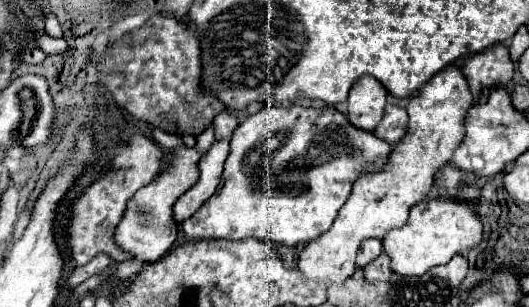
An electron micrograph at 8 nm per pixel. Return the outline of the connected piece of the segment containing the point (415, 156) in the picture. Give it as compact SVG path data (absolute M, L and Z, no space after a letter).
M457 64L435 74L419 90L405 108L409 114L407 134L395 144L387 164L379 172L365 172L355 180L351 196L339 210L329 232L317 236L303 248L297 262L301 276L311 280L329 280L331 284L345 282L355 272L355 256L363 240L381 238L385 232L405 224L409 210L417 202L425 200L431 190L435 172L451 160L455 148L461 144L465 136L463 122L471 108L471 98L467 80L461 76Z

